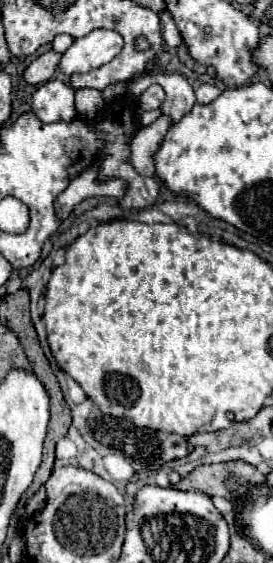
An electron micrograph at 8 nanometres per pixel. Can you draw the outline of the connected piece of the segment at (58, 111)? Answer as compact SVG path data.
M61 80L43 82L33 94L31 112L35 112L45 124L75 120L77 112L73 104L73 88Z

